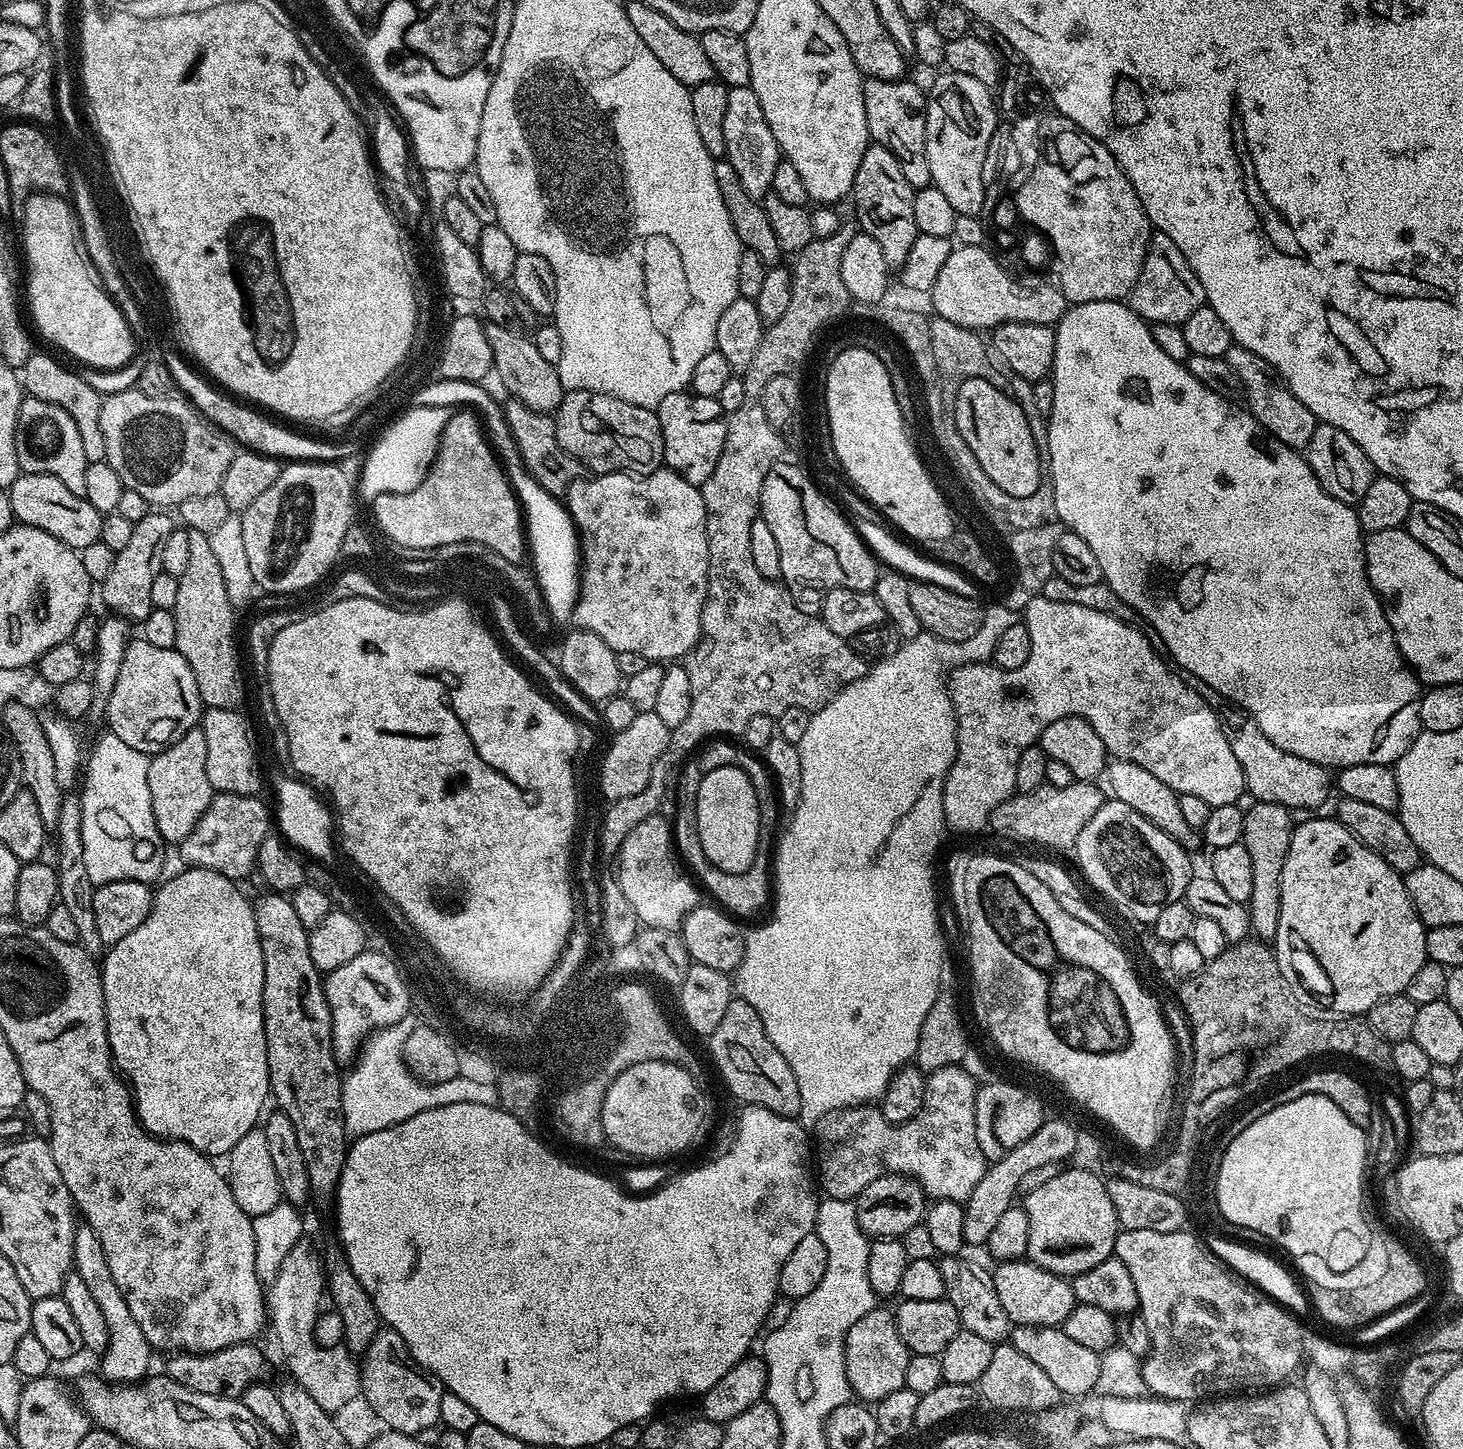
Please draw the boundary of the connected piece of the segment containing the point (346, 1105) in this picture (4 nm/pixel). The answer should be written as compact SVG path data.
M389 1026L373 1031L363 1041L356 1065L349 1070L348 1076L346 1072L343 1077L340 1085L340 1113L344 1115L344 1127L349 1133L363 1134L386 1130L390 1126L401 1124L403 1120L411 1117L408 1114L408 1108L412 1108L412 1100L416 1100L416 1092L420 1092L420 1085L423 1080L414 1075L411 1068L408 1067L408 1063L404 1061L402 1032L399 1032L400 1030L399 1027Z

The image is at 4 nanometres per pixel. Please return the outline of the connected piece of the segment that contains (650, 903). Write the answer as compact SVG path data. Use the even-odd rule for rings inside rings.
M659 814L647 816L635 824L622 842L618 859L614 879L620 884L634 913L643 919L647 927L679 929L685 916L701 903L701 893L693 877L678 859L673 825L665 817Z

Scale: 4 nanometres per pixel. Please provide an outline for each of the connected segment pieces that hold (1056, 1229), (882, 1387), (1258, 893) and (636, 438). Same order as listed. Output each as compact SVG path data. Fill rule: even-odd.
M1079 1166L1068 1167L1053 1171L1042 1186L1027 1193L1022 1200L1030 1218L1027 1259L1065 1278L1085 1272L1113 1255L1118 1231L1107 1183L1095 1172Z
M884 1306L868 1311L854 1322L844 1340L844 1365L846 1375L853 1393L865 1403L875 1404L877 1401L892 1394L894 1390L904 1387L907 1363L911 1352L901 1335L898 1334L895 1313Z
M1256 802L1244 813L1244 839L1250 863L1254 866L1254 890L1250 890L1247 902L1248 922L1251 931L1259 939L1272 942L1276 939L1280 917L1280 891L1282 890L1282 866L1286 866L1286 854L1290 850L1293 813L1286 806L1274 802Z
M568 392L554 413L556 437L565 452L580 461L589 473L627 472L637 476L649 476L664 464L664 443L660 429L660 417L651 408L622 402L622 398L607 396L601 392Z

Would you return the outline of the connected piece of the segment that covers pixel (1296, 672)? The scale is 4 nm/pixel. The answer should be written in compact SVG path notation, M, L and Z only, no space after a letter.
M1103 300L1102 302L1086 302L1069 307L1059 324L1055 325L1054 331L1056 345L1050 373L1050 379L1054 386L1054 406L1051 414L1046 418L1048 428L1046 464L1047 467L1048 464L1050 466L1048 468L1052 476L1054 502L1060 522L1067 531L1078 534L1078 538L1085 540L1086 546L1090 546L1090 550L1094 550L1094 558L1098 558L1098 566L1102 566L1103 583L1108 584L1110 590L1114 590L1114 594L1118 594L1118 598L1122 598L1122 602L1126 602L1126 606L1130 606L1137 617L1141 616L1156 631L1155 639L1157 641L1160 639L1164 643L1163 651L1169 657L1172 655L1176 659L1175 667L1177 669L1183 670L1189 677L1197 676L1206 687L1213 688L1218 695L1225 696L1228 700L1233 700L1240 710L1247 713L1253 723L1260 727L1262 734L1266 734L1266 738L1270 738L1270 742L1274 742L1274 746L1278 746L1278 750L1286 750L1286 754L1298 754L1298 758L1306 758L1306 762L1321 764L1322 767L1329 770L1339 770L1346 766L1362 766L1366 762L1395 765L1400 756L1406 754L1408 747L1422 731L1419 707L1413 706L1422 695L1422 685L1415 672L1404 661L1398 642L1394 638L1394 630L1388 621L1388 615L1384 612L1384 605L1368 581L1368 571L1364 565L1365 537L1362 535L1357 509L1353 505L1343 504L1338 498L1331 496L1318 482L1314 470L1310 470L1307 459L1297 449L1286 446L1281 440L1272 439L1264 431L1264 427L1252 417L1252 413L1248 411L1247 407L1222 398L1222 394L1214 394L1214 390L1202 386L1202 382L1198 382L1198 378L1194 378L1194 374L1190 374L1190 370L1186 366L1181 367L1179 363L1166 356L1162 349L1157 348L1155 342L1150 339L1149 321L1142 319L1133 308L1128 307L1127 303L1119 300Z

